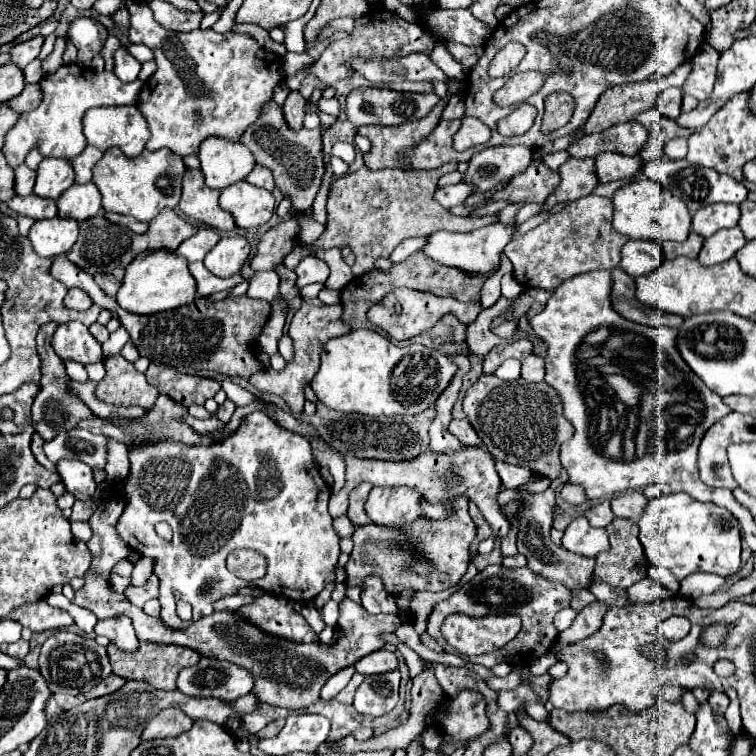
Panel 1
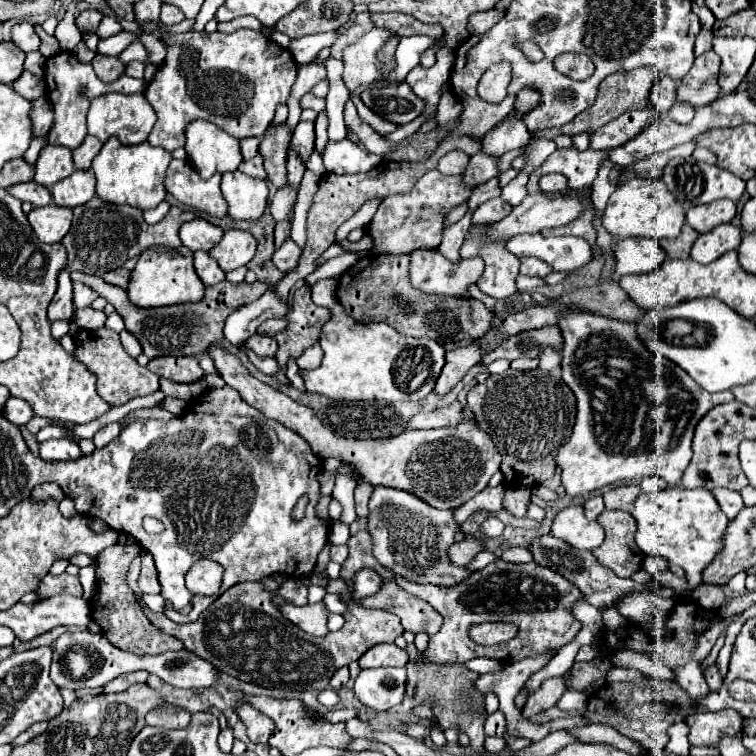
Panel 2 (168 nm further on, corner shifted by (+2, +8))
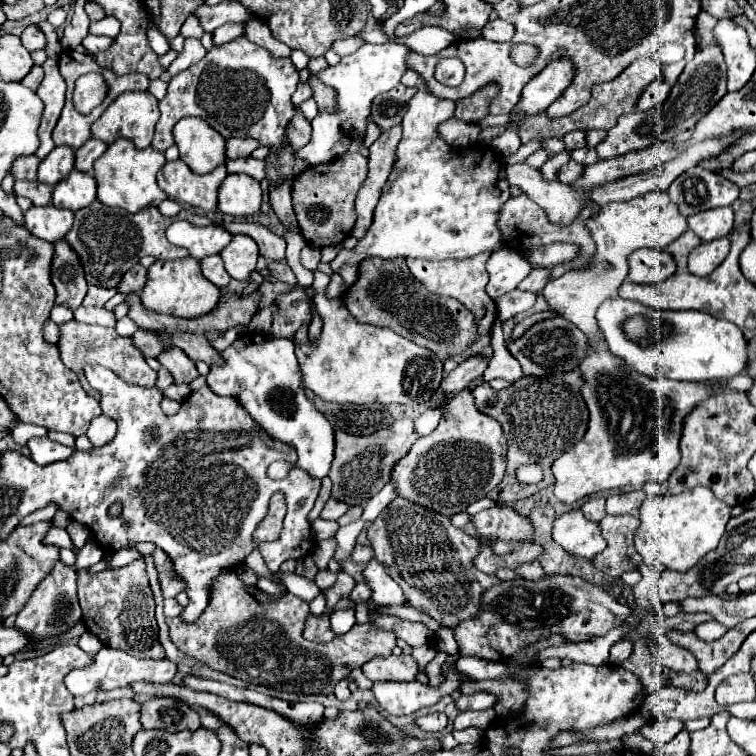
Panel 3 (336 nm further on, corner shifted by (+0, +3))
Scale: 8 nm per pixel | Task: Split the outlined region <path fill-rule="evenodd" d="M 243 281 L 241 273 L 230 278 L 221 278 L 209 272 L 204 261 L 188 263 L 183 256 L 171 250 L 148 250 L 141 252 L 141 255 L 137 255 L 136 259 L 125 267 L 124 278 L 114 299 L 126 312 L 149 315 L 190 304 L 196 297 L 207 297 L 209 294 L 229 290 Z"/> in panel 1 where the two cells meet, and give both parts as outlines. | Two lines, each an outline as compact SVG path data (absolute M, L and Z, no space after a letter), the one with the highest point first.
M148 250L137 255L127 267L114 296L117 305L132 314L149 315L173 310L196 299L196 280L188 267L188 261L171 250Z
M195 261L188 263L189 270L196 280L196 297L207 297L218 292L223 292L234 288L244 281L241 273L237 273L230 278L221 278L209 272L204 265L204 261Z

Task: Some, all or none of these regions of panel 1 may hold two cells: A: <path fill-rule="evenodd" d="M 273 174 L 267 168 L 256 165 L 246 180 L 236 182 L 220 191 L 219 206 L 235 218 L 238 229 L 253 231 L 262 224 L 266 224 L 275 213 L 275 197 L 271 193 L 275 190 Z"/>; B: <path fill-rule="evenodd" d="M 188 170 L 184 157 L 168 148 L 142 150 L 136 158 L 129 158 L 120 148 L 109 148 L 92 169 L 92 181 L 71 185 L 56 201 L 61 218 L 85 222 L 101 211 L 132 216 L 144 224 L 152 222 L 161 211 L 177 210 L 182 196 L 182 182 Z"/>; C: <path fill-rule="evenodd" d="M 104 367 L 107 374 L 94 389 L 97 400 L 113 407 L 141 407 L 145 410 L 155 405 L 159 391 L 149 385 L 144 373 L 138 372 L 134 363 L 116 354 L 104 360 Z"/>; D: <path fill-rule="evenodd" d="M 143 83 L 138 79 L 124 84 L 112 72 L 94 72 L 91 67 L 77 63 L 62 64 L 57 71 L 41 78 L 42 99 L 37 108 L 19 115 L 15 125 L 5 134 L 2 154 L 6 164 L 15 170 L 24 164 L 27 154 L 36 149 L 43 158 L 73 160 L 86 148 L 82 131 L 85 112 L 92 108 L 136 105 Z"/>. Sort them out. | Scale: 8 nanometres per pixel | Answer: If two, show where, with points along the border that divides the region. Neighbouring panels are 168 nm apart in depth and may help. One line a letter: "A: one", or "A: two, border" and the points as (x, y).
A: two, border (245, 180), (258, 186), (270, 192)
B: two, border (92, 180), (101, 196), (102, 210)
C: one
D: one

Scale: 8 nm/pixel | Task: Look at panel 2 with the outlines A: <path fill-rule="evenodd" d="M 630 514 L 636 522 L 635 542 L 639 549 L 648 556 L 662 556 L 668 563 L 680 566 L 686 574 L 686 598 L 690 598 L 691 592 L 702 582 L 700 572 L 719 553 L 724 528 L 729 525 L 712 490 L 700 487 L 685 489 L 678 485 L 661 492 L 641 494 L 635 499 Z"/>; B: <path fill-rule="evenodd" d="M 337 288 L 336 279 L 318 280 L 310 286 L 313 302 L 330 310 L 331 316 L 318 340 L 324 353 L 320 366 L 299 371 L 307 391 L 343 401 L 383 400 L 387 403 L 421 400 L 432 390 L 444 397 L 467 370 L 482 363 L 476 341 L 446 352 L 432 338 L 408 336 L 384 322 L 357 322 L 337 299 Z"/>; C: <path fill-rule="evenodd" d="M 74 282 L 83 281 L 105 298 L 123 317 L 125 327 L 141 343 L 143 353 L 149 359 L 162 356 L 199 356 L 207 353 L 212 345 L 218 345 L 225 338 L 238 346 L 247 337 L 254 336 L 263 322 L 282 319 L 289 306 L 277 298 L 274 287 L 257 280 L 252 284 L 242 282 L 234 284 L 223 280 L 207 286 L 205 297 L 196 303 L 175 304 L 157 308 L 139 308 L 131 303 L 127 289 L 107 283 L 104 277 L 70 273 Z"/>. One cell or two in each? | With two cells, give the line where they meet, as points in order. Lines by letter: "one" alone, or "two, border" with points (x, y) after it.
A: one
B: two, border (446, 352), (444, 354), (445, 361), (434, 383), (434, 389)
C: two, border (270, 287), (256, 300), (238, 307), (226, 319), (223, 326), (224, 337)

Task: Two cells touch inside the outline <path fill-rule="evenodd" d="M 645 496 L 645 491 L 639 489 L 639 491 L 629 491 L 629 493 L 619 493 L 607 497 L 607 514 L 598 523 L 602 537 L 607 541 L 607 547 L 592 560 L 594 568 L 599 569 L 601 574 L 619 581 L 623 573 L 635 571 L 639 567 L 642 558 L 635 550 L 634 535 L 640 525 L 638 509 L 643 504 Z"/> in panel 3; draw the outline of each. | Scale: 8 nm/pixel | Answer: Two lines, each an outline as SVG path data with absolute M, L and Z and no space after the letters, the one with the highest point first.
M629 491L607 497L606 513L608 515L638 514L638 509L645 499L645 491Z
M606 514L598 524L607 547L594 557L592 563L601 574L619 581L623 573L637 570L642 561L634 546L640 519L638 514Z

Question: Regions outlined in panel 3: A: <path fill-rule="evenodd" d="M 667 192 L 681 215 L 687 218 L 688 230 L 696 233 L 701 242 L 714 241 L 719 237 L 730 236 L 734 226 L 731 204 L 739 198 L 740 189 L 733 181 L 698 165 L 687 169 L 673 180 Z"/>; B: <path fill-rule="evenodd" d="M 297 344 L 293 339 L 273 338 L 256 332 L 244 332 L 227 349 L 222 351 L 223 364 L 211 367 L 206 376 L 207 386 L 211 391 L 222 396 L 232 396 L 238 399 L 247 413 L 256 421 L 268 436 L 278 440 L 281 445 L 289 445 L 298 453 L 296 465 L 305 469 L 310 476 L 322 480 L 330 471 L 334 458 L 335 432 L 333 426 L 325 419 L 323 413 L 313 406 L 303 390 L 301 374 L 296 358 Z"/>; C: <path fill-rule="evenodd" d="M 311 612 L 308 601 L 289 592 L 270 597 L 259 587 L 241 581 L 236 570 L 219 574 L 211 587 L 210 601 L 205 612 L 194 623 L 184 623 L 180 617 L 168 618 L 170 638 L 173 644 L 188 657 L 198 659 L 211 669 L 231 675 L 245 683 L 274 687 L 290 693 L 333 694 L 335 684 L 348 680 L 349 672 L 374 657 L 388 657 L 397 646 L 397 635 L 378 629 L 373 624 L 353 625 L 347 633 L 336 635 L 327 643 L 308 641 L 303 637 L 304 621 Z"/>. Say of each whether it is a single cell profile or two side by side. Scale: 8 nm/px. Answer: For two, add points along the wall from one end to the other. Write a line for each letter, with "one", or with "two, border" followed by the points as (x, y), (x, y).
A: two, border (729, 206), (709, 208), (706, 211), (696, 212), (685, 217)
B: one
C: one

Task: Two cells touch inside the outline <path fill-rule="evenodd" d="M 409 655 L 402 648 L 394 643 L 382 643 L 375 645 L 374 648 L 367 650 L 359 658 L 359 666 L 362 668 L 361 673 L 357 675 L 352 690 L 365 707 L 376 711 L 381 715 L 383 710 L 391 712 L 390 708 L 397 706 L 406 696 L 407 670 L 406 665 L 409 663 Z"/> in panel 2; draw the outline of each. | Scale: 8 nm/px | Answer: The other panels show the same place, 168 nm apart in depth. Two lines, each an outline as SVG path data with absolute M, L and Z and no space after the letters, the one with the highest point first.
M382 643L367 650L359 658L359 666L362 669L406 667L409 663L409 655L394 643Z
M406 667L361 669L361 673L357 675L352 690L356 698L365 707L369 707L375 710L377 715L381 715L383 710L389 713L391 712L390 708L397 706L397 704L404 700L404 696L406 696L407 677Z

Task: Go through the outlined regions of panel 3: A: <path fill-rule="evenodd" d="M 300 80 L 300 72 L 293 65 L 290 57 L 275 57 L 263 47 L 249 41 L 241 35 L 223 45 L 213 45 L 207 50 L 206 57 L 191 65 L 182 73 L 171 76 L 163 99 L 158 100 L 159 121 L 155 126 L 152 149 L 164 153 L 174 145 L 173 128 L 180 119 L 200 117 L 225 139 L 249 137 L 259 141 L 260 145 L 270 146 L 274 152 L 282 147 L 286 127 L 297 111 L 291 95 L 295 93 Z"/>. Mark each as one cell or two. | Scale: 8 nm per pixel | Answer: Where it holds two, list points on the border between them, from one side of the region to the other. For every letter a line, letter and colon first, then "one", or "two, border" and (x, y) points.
A: one

